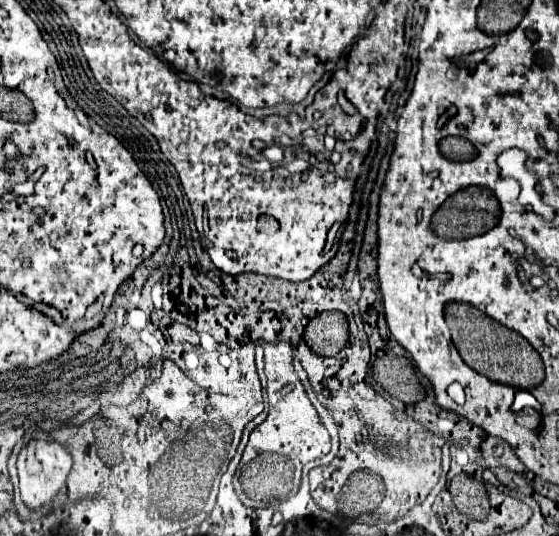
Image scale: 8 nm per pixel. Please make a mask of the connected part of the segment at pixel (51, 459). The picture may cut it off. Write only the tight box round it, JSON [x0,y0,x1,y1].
[17,440,73,508]

